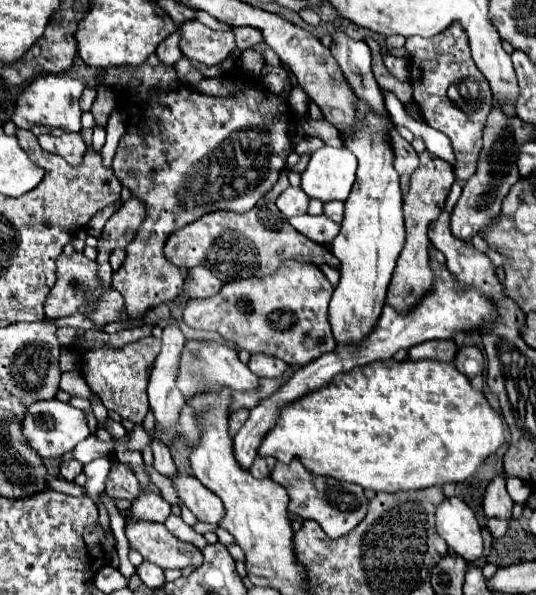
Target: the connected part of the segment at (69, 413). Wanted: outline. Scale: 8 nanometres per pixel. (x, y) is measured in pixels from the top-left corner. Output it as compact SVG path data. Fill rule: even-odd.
M56 397L48 399L48 401L32 403L32 407L28 407L28 415L24 415L22 431L24 431L24 439L26 439L28 447L32 447L44 461L62 457L64 453L72 451L72 447L76 447L76 443L84 441L90 435L84 411L72 407L70 403L62 403Z

